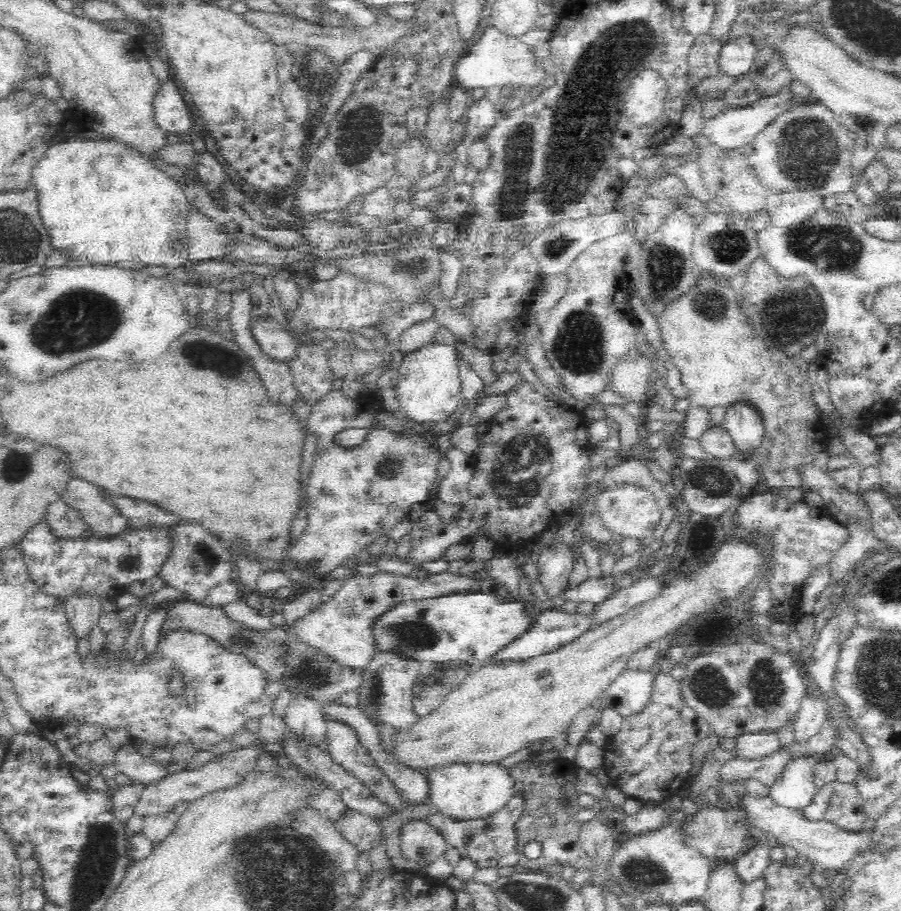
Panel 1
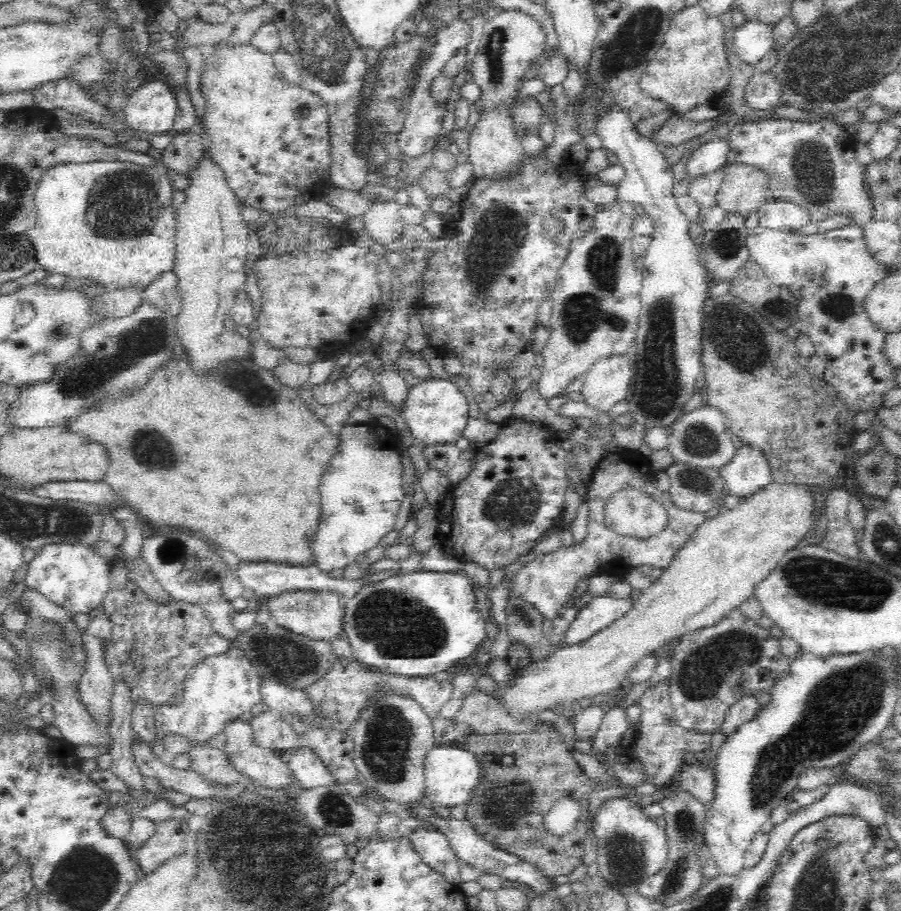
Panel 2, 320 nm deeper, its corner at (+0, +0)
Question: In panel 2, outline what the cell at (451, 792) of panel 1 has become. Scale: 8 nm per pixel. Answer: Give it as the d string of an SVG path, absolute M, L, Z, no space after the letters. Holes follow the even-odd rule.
M459 744L440 745L432 748L424 760L425 791L424 796L434 804L446 809L468 804L482 778L480 761Z

